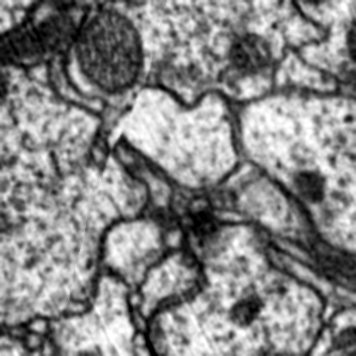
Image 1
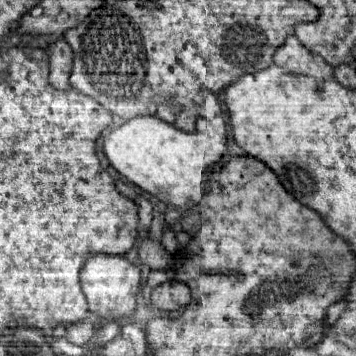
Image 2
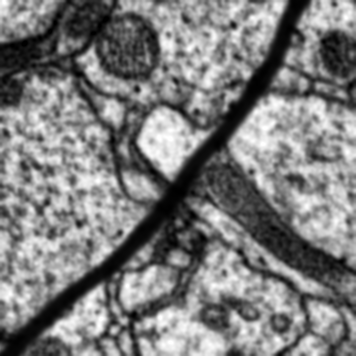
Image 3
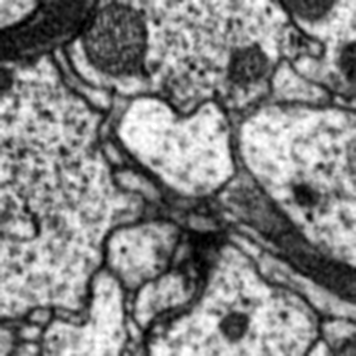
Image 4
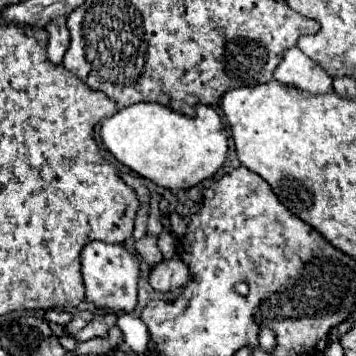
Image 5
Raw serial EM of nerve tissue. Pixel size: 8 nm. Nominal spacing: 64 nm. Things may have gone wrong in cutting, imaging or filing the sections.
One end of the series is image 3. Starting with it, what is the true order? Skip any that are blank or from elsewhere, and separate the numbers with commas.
3, 4, 1, 2, 5

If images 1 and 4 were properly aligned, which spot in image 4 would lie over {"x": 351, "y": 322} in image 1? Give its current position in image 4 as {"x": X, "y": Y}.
{"x": 346, "y": 332}

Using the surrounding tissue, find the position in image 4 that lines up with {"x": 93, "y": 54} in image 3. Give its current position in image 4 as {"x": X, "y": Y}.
{"x": 81, "y": 45}

